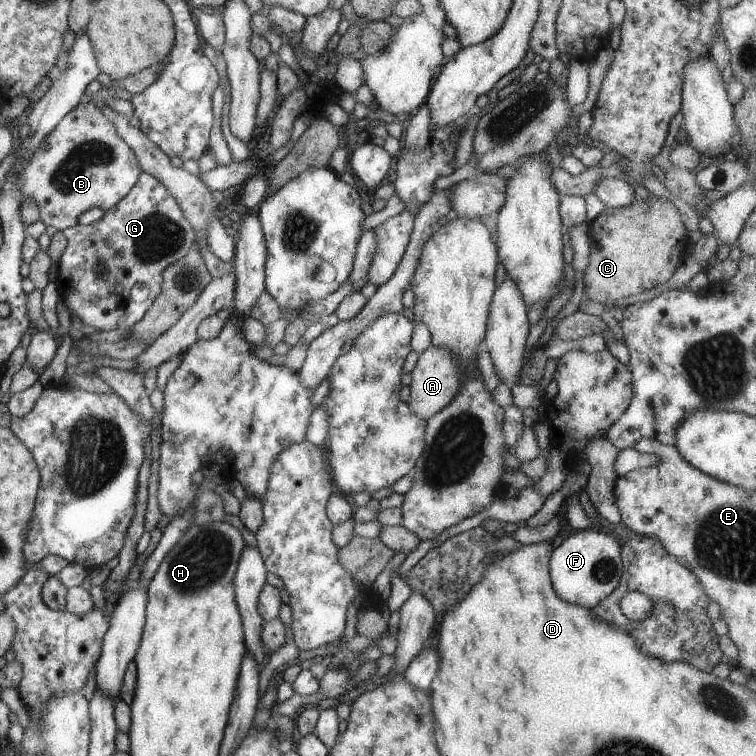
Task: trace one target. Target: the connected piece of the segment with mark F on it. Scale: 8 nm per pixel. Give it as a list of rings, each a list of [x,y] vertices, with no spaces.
[[[583,529],[569,534],[561,544],[550,552],[548,573],[555,594],[569,604],[592,609],[605,600],[619,582],[623,572],[620,545],[599,530]]]

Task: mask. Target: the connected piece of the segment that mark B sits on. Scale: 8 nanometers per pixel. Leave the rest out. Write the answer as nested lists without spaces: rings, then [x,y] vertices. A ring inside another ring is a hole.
[[[92,102],[77,103],[21,166],[15,186],[37,206],[39,221],[62,231],[75,226],[79,216],[94,206],[109,210],[131,190],[141,172],[137,157],[117,134],[108,113]]]

